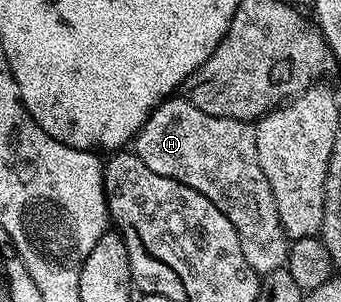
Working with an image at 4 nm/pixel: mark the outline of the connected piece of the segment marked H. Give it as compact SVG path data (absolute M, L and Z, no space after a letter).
M171 96L161 102L148 116L146 123L138 129L132 143L133 153L137 154L152 172L160 176L168 176L212 200L220 212L232 220L232 228L240 236L240 248L244 248L244 260L252 264L258 275L264 276L273 270L281 270L286 265L286 257L290 251L291 239L287 238L280 224L280 214L276 212L276 200L272 196L272 188L268 188L268 180L260 168L260 160L256 152L256 132L249 122L208 116L208 112L200 112L196 104L192 104L184 96Z

